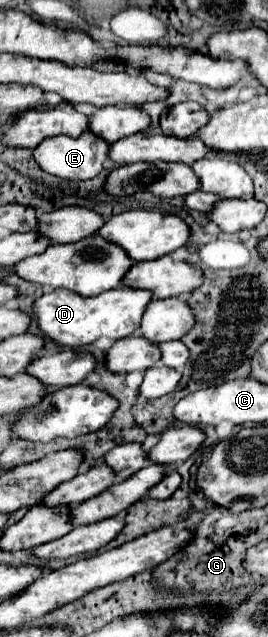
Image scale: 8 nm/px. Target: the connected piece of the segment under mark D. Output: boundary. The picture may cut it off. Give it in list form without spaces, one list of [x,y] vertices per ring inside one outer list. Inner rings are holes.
[[[120,286],[94,298],[80,298],[80,294],[74,294],[72,290],[52,290],[34,302],[34,310],[38,316],[40,330],[46,336],[54,338],[64,346],[78,348],[92,344],[102,336],[116,340],[132,336],[140,328],[142,314],[146,312],[150,300],[152,300],[150,290],[138,290],[130,286]]]

